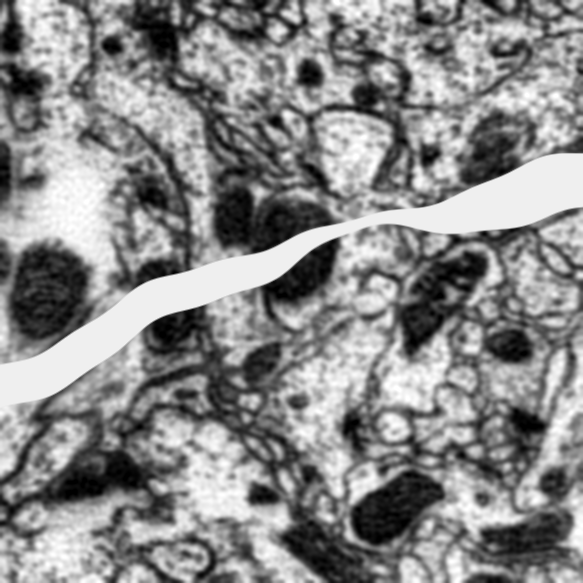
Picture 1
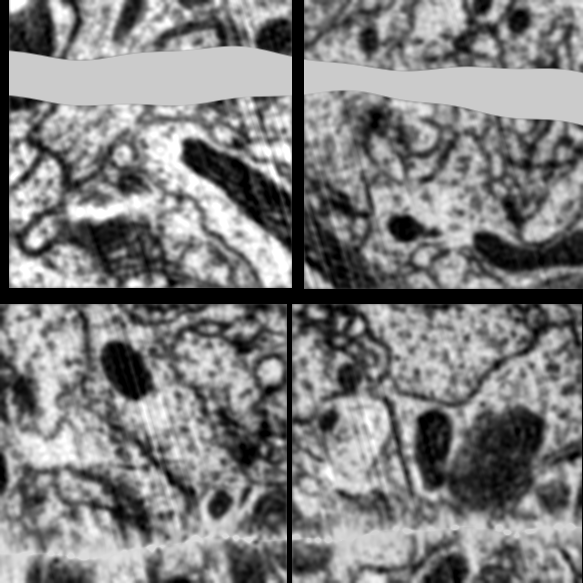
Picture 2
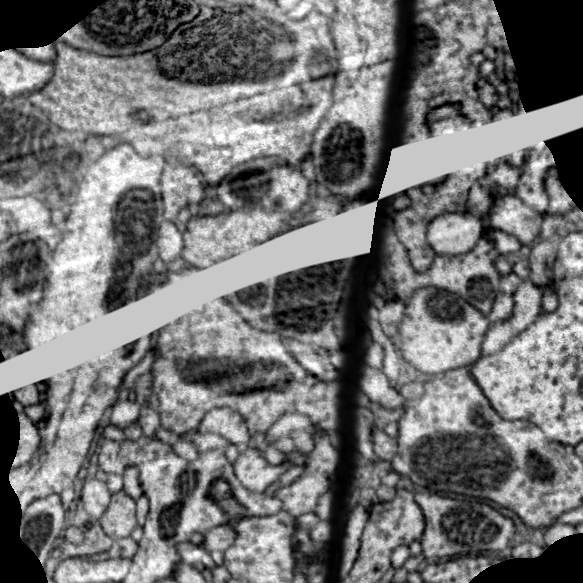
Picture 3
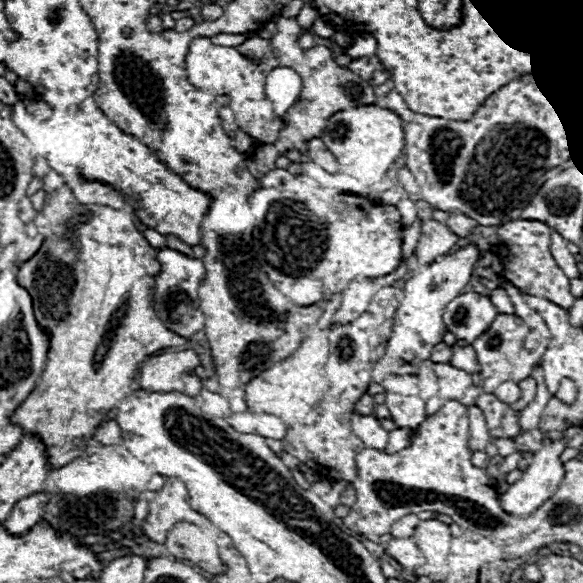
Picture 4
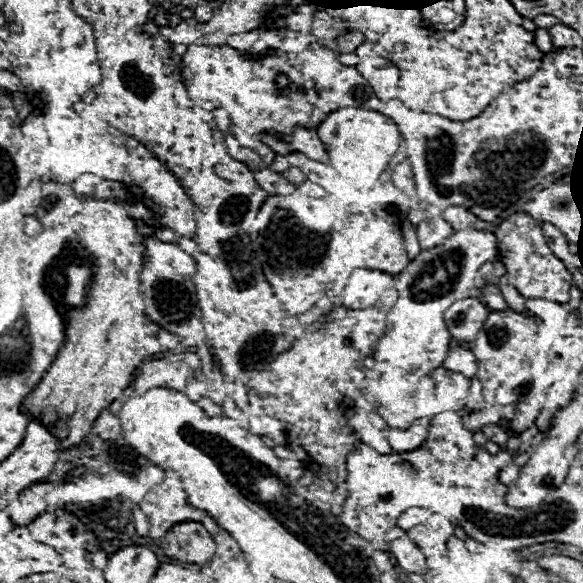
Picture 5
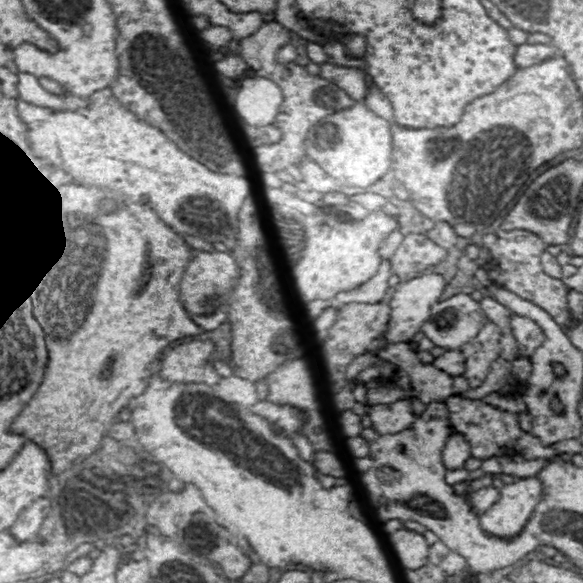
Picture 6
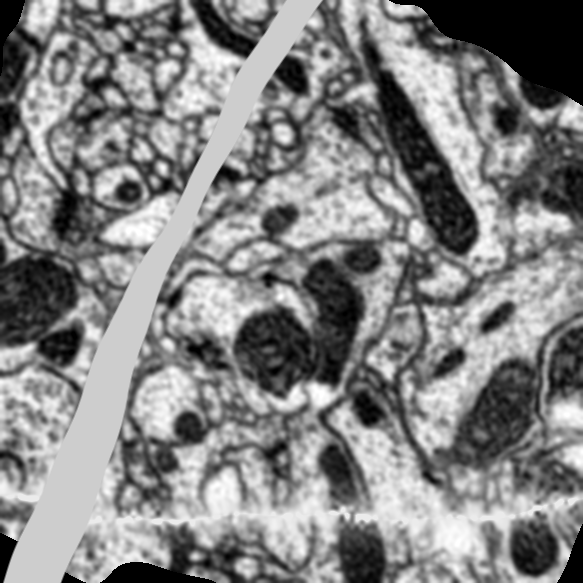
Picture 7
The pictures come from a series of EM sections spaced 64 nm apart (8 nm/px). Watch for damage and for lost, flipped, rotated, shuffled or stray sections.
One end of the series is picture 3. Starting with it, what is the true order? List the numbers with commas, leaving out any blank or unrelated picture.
3, 6, 7, 4, 2, 5, 1

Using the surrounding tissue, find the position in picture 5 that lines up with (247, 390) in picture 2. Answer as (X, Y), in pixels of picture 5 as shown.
(259, 101)

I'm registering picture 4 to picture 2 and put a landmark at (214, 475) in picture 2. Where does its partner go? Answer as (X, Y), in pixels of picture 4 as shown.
(226, 184)

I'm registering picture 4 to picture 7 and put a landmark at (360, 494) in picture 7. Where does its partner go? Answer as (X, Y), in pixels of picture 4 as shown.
(153, 145)

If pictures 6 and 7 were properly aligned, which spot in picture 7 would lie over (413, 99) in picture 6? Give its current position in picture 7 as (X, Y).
(56, 402)

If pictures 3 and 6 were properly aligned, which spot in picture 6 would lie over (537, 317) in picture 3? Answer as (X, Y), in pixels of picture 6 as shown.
(367, 55)

